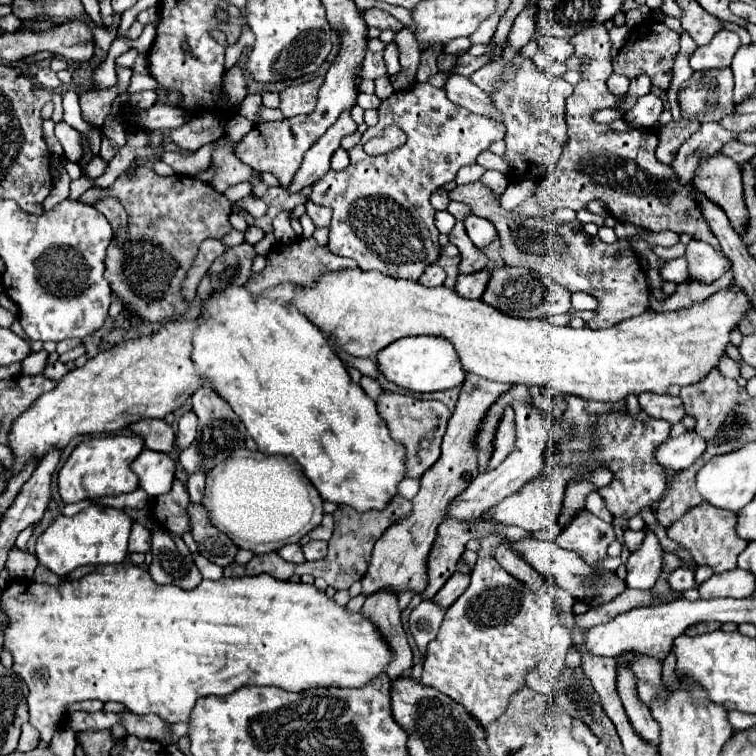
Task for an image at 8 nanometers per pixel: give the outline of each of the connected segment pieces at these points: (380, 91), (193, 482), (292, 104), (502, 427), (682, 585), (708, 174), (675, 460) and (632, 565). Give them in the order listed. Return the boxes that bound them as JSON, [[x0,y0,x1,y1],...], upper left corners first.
[[375,75,394,99],[186,469,206,503],[280,77,324,117],[490,409,516,469],[668,567,696,591],[692,153,750,237],[656,431,706,471],[626,529,664,589]]

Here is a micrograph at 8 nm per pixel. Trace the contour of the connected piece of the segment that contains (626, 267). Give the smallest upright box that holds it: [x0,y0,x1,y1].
[450,181,650,329]

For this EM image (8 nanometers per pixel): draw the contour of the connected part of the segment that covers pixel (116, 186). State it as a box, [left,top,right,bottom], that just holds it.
[80,167,232,323]

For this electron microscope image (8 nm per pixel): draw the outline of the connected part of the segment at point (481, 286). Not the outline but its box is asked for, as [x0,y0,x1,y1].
[454,271,488,299]

